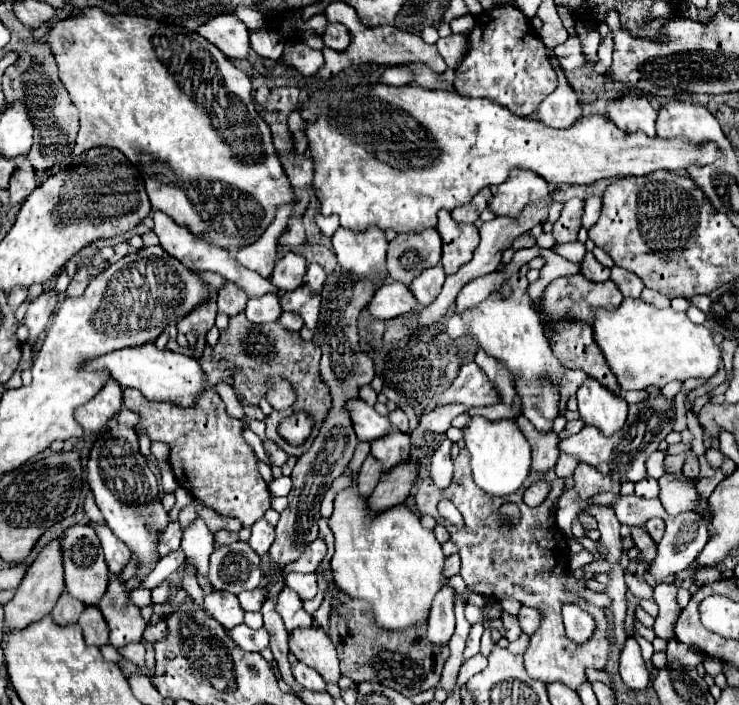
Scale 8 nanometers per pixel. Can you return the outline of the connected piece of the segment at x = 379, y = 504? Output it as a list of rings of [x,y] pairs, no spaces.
[[[404,463],[392,471],[384,473],[380,483],[376,485],[374,493],[366,501],[368,511],[370,513],[382,513],[394,505],[404,503],[406,497],[410,495],[412,483],[416,481],[416,471],[418,471],[416,463]]]

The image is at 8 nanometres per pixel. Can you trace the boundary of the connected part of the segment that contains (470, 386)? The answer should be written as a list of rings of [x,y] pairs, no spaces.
[[[466,363],[460,369],[460,375],[456,381],[440,393],[438,403],[434,409],[444,407],[444,405],[494,405],[496,401],[496,391],[492,389],[492,383],[488,377],[484,377],[484,371],[476,363]]]

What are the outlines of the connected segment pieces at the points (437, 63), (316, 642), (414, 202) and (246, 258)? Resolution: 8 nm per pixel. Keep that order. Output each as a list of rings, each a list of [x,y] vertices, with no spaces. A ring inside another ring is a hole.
[[[334,1],[326,7],[324,11],[326,19],[328,21],[338,21],[338,23],[344,23],[352,35],[352,41],[348,45],[346,51],[334,51],[334,49],[328,49],[324,46],[322,53],[324,53],[324,67],[320,69],[318,77],[330,77],[330,75],[336,75],[340,71],[344,71],[346,67],[350,65],[362,65],[362,63],[378,63],[378,65],[388,65],[388,67],[412,67],[414,63],[422,63],[422,65],[428,65],[432,71],[436,73],[444,73],[446,71],[446,63],[442,61],[442,57],[436,53],[436,47],[434,45],[428,45],[422,41],[422,37],[418,35],[412,35],[396,25],[386,25],[386,27],[366,27],[362,25],[362,21],[358,19],[358,13],[342,3],[342,1]]]
[[[322,627],[298,629],[298,633],[290,633],[288,643],[298,661],[316,669],[326,683],[340,681],[342,673],[338,667],[338,653]]]
[[[384,83],[344,93],[338,89],[320,93],[304,103],[302,117],[308,121],[306,135],[314,159],[314,189],[318,193],[320,211],[322,215],[336,213],[340,225],[356,233],[374,225],[382,231],[422,233],[436,227],[436,215],[440,209],[452,211],[458,205],[470,203],[480,189],[506,181],[508,175],[518,169],[534,171],[552,185],[590,185],[604,177],[648,175],[658,169],[708,165],[720,155],[716,153],[716,145],[688,145],[688,141],[666,141],[660,137],[650,139],[644,133],[624,133],[600,115],[582,117],[568,129],[552,129],[534,119],[520,119],[488,99],[468,99],[456,91],[388,87]],[[396,145],[402,147],[400,159],[392,157]]]
[[[296,201],[286,203],[286,205],[280,205],[278,211],[276,211],[276,217],[272,221],[272,225],[264,231],[264,235],[256,243],[238,249],[236,261],[240,265],[244,265],[246,269],[256,271],[262,277],[270,277],[270,273],[274,269],[274,263],[276,263],[278,239],[286,231],[288,221],[294,215],[294,207],[296,207]]]

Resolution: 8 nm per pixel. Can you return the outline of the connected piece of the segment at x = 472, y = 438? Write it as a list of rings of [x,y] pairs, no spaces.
[[[472,417],[464,427],[466,449],[470,451],[470,465],[474,483],[492,497],[508,497],[516,493],[528,477],[530,445],[524,441],[518,425],[510,419],[488,421],[486,417]]]

